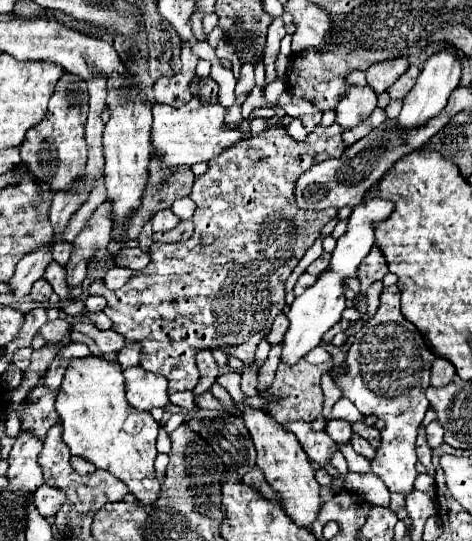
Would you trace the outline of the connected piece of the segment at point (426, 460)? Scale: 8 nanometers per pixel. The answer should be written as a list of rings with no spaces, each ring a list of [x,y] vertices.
[[[419,426],[419,436],[417,436],[417,456],[419,456],[419,462],[427,468],[427,474],[429,476],[435,476],[435,470],[433,470],[433,464],[431,464],[431,448],[427,444],[427,438],[425,438],[425,428]]]

